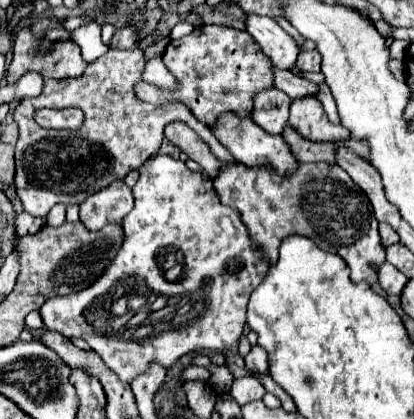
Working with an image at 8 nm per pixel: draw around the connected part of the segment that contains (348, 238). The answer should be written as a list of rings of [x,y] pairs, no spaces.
[[[300,163],[300,169],[292,175],[280,177],[270,167],[250,169],[246,165],[226,165],[220,175],[214,179],[216,193],[224,205],[236,207],[242,213],[242,221],[248,227],[252,237],[252,245],[268,257],[268,263],[274,265],[278,257],[278,247],[284,237],[288,235],[304,235],[312,239],[320,249],[340,255],[350,265],[350,279],[352,281],[368,281],[370,285],[378,281],[378,267],[386,261],[384,247],[378,235],[378,221],[372,213],[372,205],[366,193],[350,179],[350,175],[338,167],[328,163]]]

